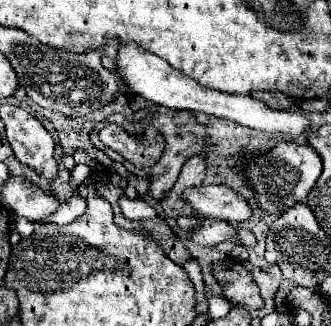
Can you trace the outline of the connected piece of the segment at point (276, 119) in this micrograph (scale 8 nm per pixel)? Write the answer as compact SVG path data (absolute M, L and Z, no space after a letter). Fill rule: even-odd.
M127 44L119 48L117 54L117 74L131 86L133 94L139 94L147 98L149 102L157 106L165 106L171 110L189 110L189 112L201 112L207 116L217 116L217 118L227 118L231 122L237 122L241 126L265 132L265 134L287 134L291 138L301 136L311 124L303 114L297 114L293 110L273 110L261 100L255 100L253 96L231 96L223 92L215 92L209 88L199 86L195 80L187 78L179 70L171 68L167 62L163 62L159 56L135 46Z

